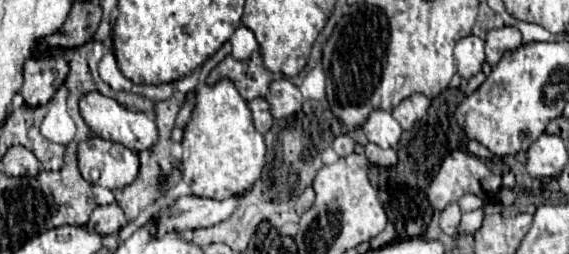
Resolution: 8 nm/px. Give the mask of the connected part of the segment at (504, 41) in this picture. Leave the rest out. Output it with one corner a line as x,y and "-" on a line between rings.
503,26
503,28
493,28
487,32
485,38
485,54
487,62
495,66
505,50
515,50
521,46
521,32
515,26

